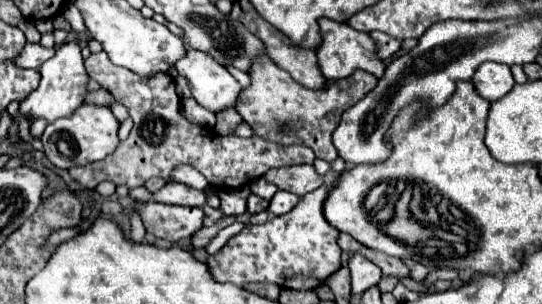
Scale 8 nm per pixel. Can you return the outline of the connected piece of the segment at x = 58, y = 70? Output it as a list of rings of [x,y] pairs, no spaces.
[[[65,42],[61,48],[57,48],[55,56],[39,68],[41,72],[41,84],[39,88],[27,96],[27,100],[21,104],[21,114],[29,120],[35,118],[45,118],[47,122],[55,122],[57,118],[67,118],[73,114],[83,104],[83,98],[87,94],[87,70],[83,66],[83,56],[81,48],[77,42]]]

